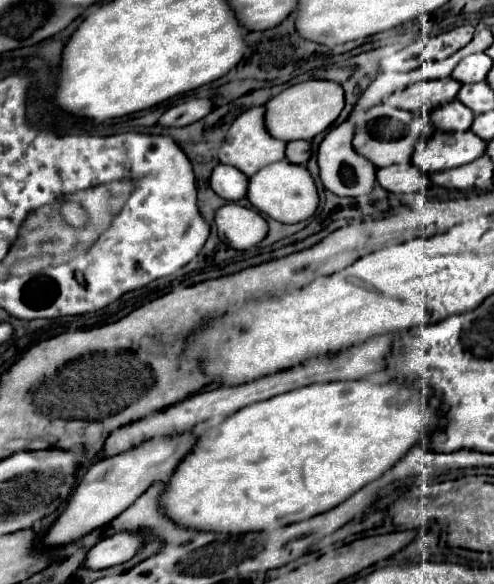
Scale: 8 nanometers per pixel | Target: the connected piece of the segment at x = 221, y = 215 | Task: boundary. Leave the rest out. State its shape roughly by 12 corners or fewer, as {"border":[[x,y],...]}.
{"border":[[227,203],[215,215],[217,235],[233,249],[265,239],[267,221]]}

